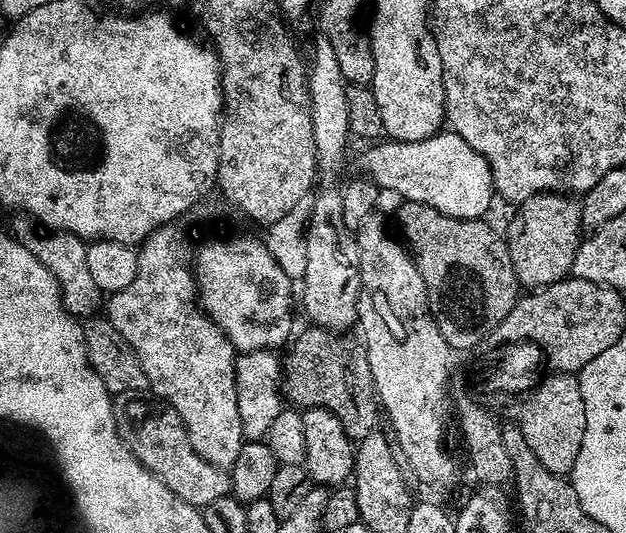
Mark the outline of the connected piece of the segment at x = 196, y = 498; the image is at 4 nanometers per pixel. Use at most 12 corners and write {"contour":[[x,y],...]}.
{"contour":[[145,395],[113,406],[117,434],[176,497],[230,492],[175,407]]}

